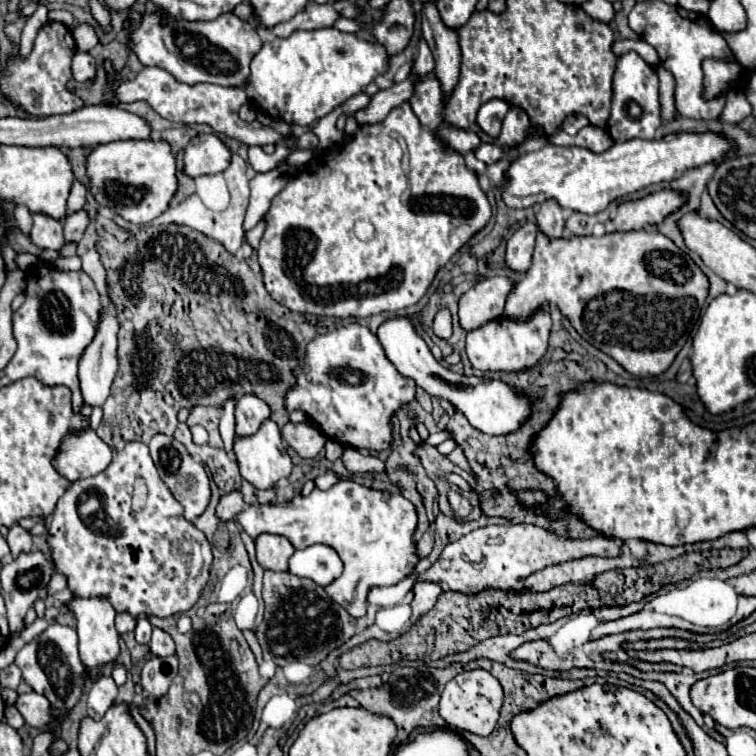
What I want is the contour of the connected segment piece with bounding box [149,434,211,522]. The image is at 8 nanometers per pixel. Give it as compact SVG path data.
M155 434L149 442L149 452L157 466L161 480L167 484L173 498L185 508L185 520L193 522L199 514L203 514L203 510L209 504L209 496L211 496L209 478L205 474L203 464L195 462L193 456L187 452L187 448L179 440L175 440L173 436L167 436L167 434Z

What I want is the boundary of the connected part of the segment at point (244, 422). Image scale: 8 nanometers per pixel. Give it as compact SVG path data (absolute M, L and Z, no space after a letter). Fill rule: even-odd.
M255 394L241 396L241 400L235 408L235 420L237 420L235 434L239 434L239 436L253 434L259 428L259 424L269 416L271 416L271 408L265 400L257 398Z

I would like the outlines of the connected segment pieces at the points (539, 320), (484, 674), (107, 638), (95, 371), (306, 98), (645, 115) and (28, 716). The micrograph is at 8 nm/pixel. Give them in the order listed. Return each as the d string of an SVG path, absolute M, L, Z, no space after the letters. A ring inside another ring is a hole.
M539 308L527 320L501 316L467 334L467 358L481 372L521 372L533 368L547 352L551 316L547 308Z
M481 668L467 670L457 674L451 682L447 682L439 702L439 716L447 722L447 726L455 730L467 730L477 736L485 736L485 734L491 734L491 730L495 728L495 720L499 718L503 697L499 680L493 674Z
M75 596L71 600L71 608L77 616L77 634L79 634L79 654L83 658L83 664L87 666L87 674L93 674L99 670L105 662L115 662L119 656L119 634L115 630L115 610L107 602L107 598L79 598Z
M109 302L109 306L103 308L99 314L95 338L83 350L81 360L79 360L79 384L81 384L81 392L83 392L83 402L89 406L103 406L103 402L109 396L109 388L111 388L115 372L117 372L117 346L119 346L117 332L119 332L119 320L117 320L113 302Z
M323 28L323 30L297 30L289 38L271 38L263 44L259 54L251 62L251 78L245 88L249 100L253 106L257 106L263 112L267 112L273 120L283 120L287 124L299 124L299 126L311 126L337 106L341 106L351 96L359 94L375 76L383 74L389 66L387 52L379 44L357 40L355 34L343 34L335 28Z
M627 52L619 56L617 70L613 76L613 110L607 122L607 132L615 142L625 142L627 138L651 140L659 126L661 126L661 104L657 72L637 52Z
M35 692L21 694L17 698L17 702L15 702L15 708L21 712L21 716L25 718L25 722L29 726L45 728L45 726L49 726L53 722L51 704L41 694L35 694Z

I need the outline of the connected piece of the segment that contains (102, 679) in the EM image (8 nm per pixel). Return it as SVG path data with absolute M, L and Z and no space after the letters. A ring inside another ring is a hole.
M99 676L97 682L91 686L87 696L87 710L89 716L99 720L107 712L107 708L115 702L117 696L117 684L111 676Z

